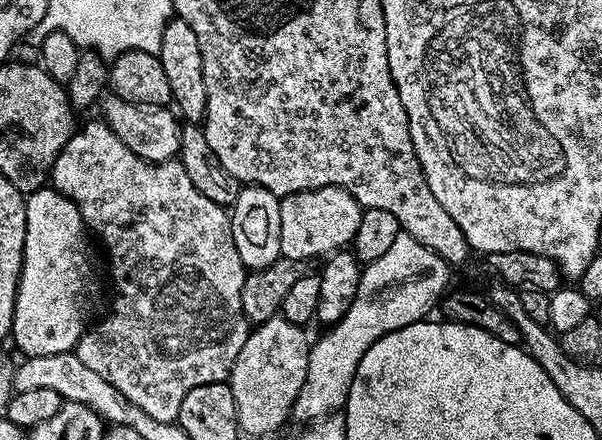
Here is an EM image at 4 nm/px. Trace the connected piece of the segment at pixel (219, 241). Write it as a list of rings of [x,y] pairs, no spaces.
[[[103,121],[88,123],[84,128],[73,130],[68,143],[61,149],[60,155],[54,161],[50,176],[51,186],[58,193],[62,193],[78,209],[84,218],[84,225],[93,236],[96,235],[104,242],[104,251],[108,254],[108,271],[116,278],[116,300],[112,303],[112,312],[101,323],[93,322],[83,337],[77,341],[74,352],[89,369],[94,369],[98,377],[110,381],[130,405],[142,409],[146,417],[154,417],[154,421],[163,423],[175,423],[178,417],[178,409],[182,409],[182,397],[190,393],[190,389],[198,389],[198,385],[210,385],[211,383],[225,382],[231,376],[232,366],[242,353],[242,345],[246,345],[246,337],[250,330],[248,318],[244,316],[242,309],[242,285],[246,269],[242,265],[242,257],[238,257],[238,249],[234,249],[234,237],[232,236],[232,221],[229,212],[220,207],[210,197],[202,197],[194,184],[190,182],[190,176],[180,164],[179,158],[167,159],[165,163],[148,163],[145,159],[139,159],[133,151],[126,149],[122,141],[108,128]]]

